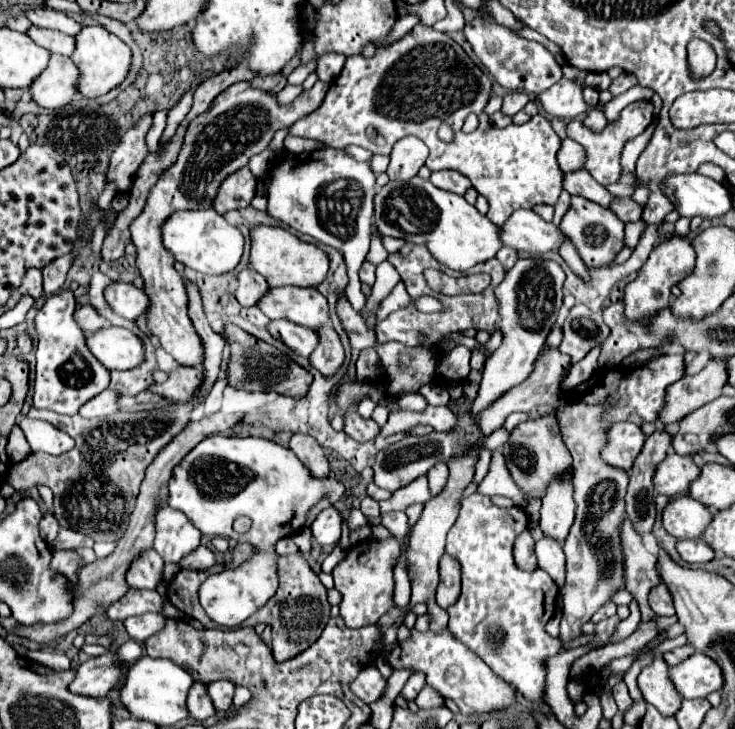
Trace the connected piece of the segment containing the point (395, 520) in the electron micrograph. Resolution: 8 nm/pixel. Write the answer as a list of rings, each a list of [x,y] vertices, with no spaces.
[[[386,513],[382,515],[382,526],[398,540],[401,546],[401,552],[398,554],[398,558],[396,558],[396,562],[394,562],[394,566],[400,562],[400,558],[402,558],[402,554],[404,553],[404,547],[403,542],[406,538],[406,534],[408,534],[409,531],[409,523],[408,523],[408,517],[405,513],[405,518],[399,518],[395,514]]]

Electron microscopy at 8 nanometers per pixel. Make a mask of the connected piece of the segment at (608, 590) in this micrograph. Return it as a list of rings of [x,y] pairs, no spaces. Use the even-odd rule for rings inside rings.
[[[570,402],[556,412],[560,434],[568,452],[572,454],[572,486],[576,502],[576,520],[564,542],[566,586],[562,588],[562,642],[580,636],[582,624],[586,624],[598,608],[610,602],[612,596],[620,588],[624,588],[624,552],[620,540],[620,526],[626,518],[624,496],[628,474],[616,468],[608,468],[608,464],[600,460],[600,448],[604,446],[606,432],[606,424],[600,422],[600,414],[602,406],[588,406],[582,402]]]

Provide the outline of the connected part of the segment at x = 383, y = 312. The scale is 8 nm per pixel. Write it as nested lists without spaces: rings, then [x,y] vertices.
[[[398,282],[396,288],[390,292],[390,296],[386,296],[386,298],[380,302],[380,306],[378,306],[378,310],[376,310],[376,322],[382,322],[390,312],[402,310],[402,308],[406,308],[408,304],[412,304],[412,300],[410,300],[410,296],[408,296],[408,292],[406,292],[405,285],[402,284],[402,282]]]

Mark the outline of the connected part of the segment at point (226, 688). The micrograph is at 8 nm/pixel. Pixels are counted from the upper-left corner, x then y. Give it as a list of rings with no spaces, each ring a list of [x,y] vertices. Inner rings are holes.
[[[218,680],[208,686],[208,696],[210,696],[216,712],[226,712],[230,708],[232,694],[234,694],[234,684],[228,680],[222,680],[222,682]]]

